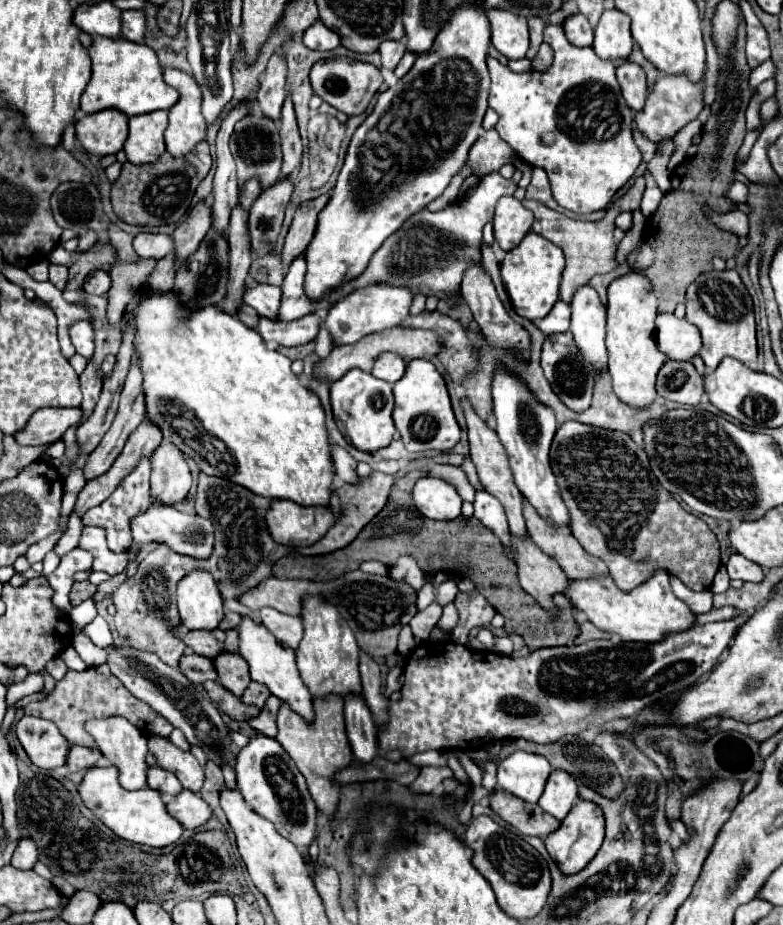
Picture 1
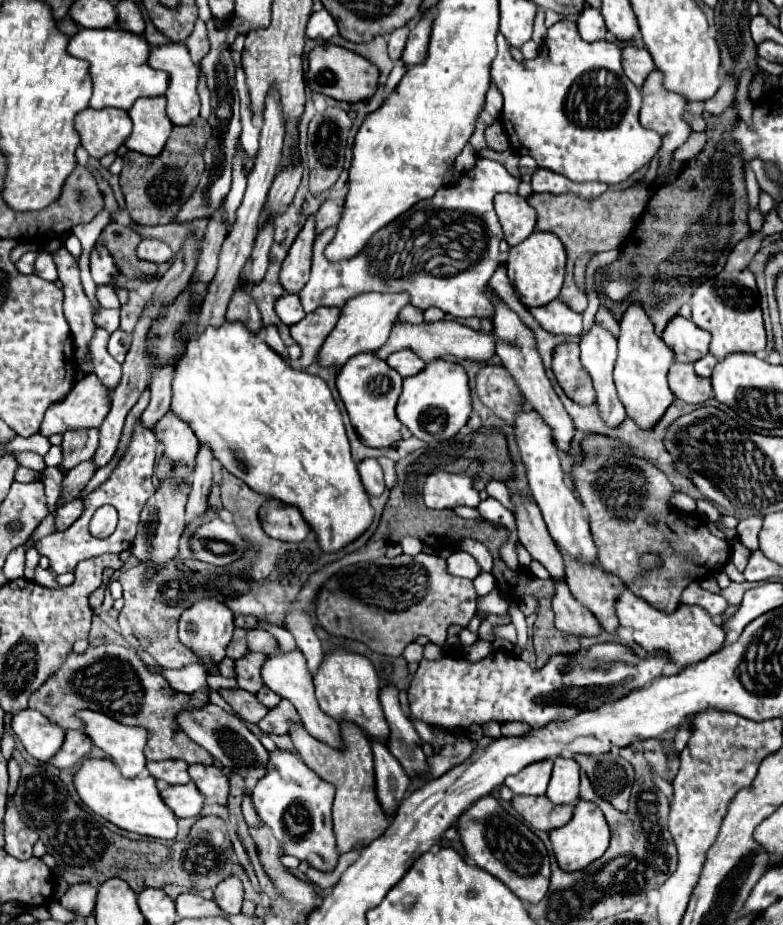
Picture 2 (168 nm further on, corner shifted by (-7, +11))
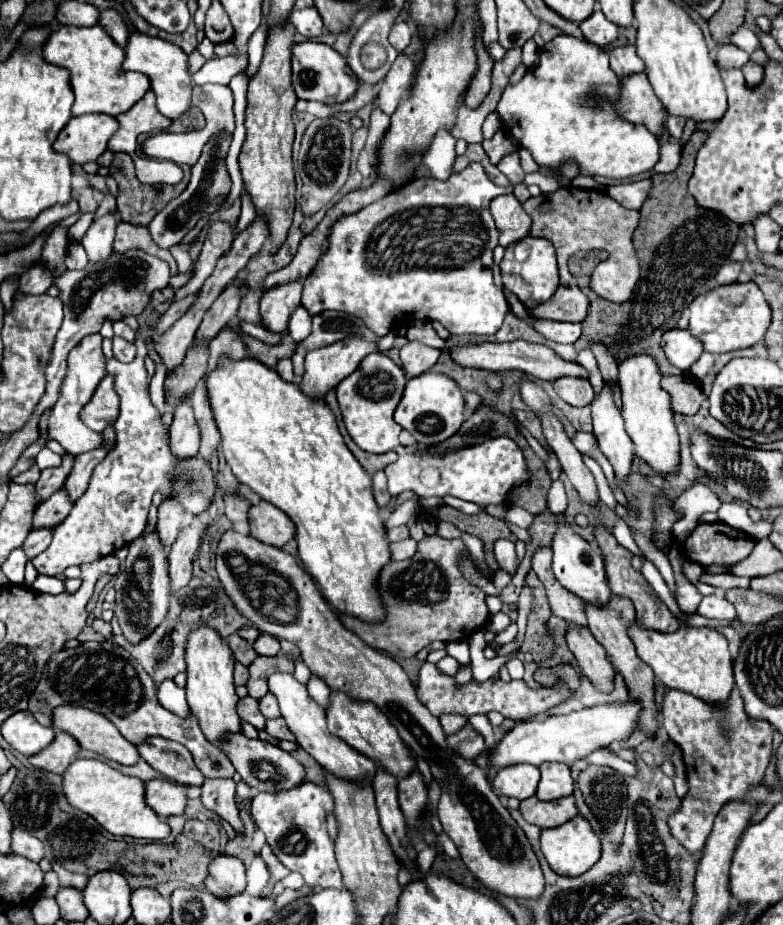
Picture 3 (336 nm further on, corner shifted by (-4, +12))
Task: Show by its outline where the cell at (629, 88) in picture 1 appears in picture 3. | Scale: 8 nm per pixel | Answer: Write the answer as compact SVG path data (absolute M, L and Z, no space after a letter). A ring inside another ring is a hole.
M624 45L624 47L616 47L610 51L610 67L612 71L622 79L626 75L632 73L642 73L644 71L644 63L636 53L634 45Z

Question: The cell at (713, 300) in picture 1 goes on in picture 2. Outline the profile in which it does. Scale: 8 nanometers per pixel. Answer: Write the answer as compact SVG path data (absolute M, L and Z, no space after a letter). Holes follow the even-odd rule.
M749 270L743 272L721 272L703 286L699 286L691 298L691 320L711 334L709 352L723 360L733 352L749 352L755 354L765 348L765 326L759 304L759 290L755 284L755 276Z

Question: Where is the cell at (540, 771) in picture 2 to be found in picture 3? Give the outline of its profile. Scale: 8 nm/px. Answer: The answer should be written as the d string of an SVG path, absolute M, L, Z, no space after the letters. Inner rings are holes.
M510 765L510 769L500 769L494 775L492 789L504 797L528 799L536 793L540 781L540 769L534 765Z

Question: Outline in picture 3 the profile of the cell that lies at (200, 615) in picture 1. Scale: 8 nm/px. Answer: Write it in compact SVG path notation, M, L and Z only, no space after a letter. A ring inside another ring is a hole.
M196 623L190 627L188 641L186 641L186 671L188 671L188 683L186 683L186 697L188 705L194 711L194 715L200 719L200 727L210 743L216 745L218 737L226 731L240 731L240 717L236 713L238 695L234 691L232 671L234 671L234 655L224 643L220 633L212 629L210 625Z

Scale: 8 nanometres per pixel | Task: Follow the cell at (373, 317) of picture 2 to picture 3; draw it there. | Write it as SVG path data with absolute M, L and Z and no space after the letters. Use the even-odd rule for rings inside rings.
M358 339L358 341L336 341L328 347L322 349L314 349L306 355L306 371L304 377L300 381L302 391L310 397L324 397L328 389L336 387L344 377L348 377L350 373L356 371L356 367L360 365L360 361L368 355L378 351L378 343L376 341L366 341L366 339Z

